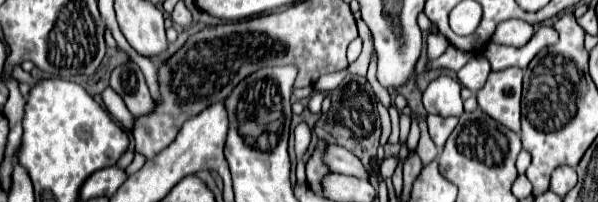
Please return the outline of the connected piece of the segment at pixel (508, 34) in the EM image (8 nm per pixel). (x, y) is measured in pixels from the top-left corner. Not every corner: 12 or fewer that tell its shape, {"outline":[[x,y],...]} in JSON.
{"outline":[[522,19],[498,25],[490,41],[526,45],[534,27]]}

